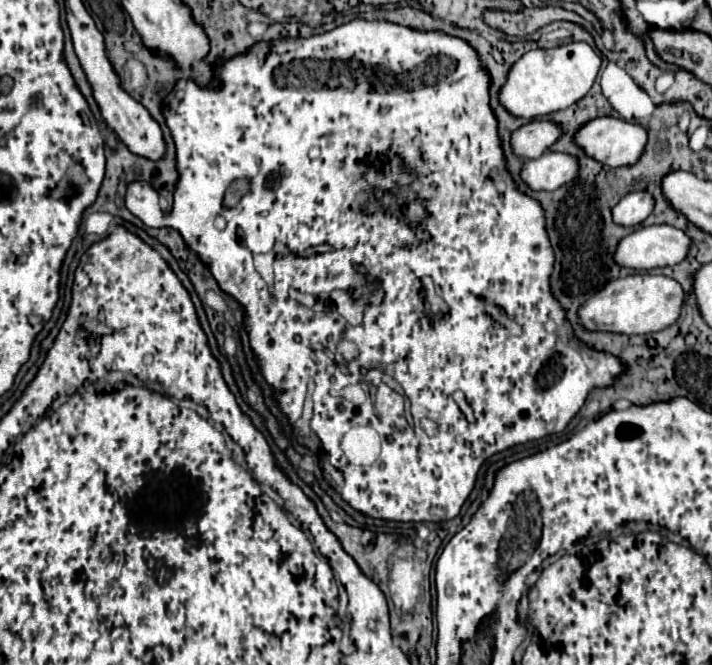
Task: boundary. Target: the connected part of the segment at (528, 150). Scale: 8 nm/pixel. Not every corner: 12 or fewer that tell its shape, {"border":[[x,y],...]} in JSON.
{"border":[[532,121],[512,133],[522,159],[538,159],[562,137],[554,121]]}

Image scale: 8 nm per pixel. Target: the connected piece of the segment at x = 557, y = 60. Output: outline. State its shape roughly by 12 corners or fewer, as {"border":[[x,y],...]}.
{"border":[[582,41],[528,51],[500,101],[536,119],[584,99],[602,59]]}

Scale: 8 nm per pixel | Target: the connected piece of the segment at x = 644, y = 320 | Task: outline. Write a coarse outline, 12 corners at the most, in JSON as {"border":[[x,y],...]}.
{"border":[[636,273],[580,307],[588,329],[644,335],[668,329],[682,285]]}

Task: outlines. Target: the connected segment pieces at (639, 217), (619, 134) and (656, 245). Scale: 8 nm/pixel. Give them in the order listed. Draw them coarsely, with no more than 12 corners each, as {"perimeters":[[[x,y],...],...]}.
{"perimeters":[[[648,191],[628,193],[612,209],[614,223],[636,227],[652,211]],[[616,117],[588,121],[576,135],[586,155],[634,165],[648,131]],[[672,225],[640,227],[616,263],[654,269],[682,263],[692,247]]]}

